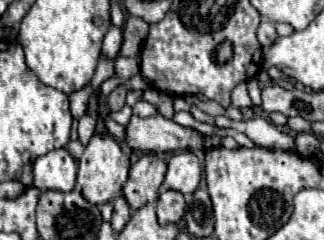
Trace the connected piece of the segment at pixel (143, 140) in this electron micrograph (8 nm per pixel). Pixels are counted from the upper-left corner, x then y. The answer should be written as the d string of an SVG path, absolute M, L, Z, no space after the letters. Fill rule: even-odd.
M133 115L131 121L125 127L125 143L135 149L135 151L147 151L147 153L165 153L165 151L175 151L175 149L209 149L209 147L217 147L219 145L219 137L211 137L209 141L205 141L197 131L191 131L187 127L181 127L177 123L173 123L171 119L163 119L161 115L153 115L153 117L139 117Z

